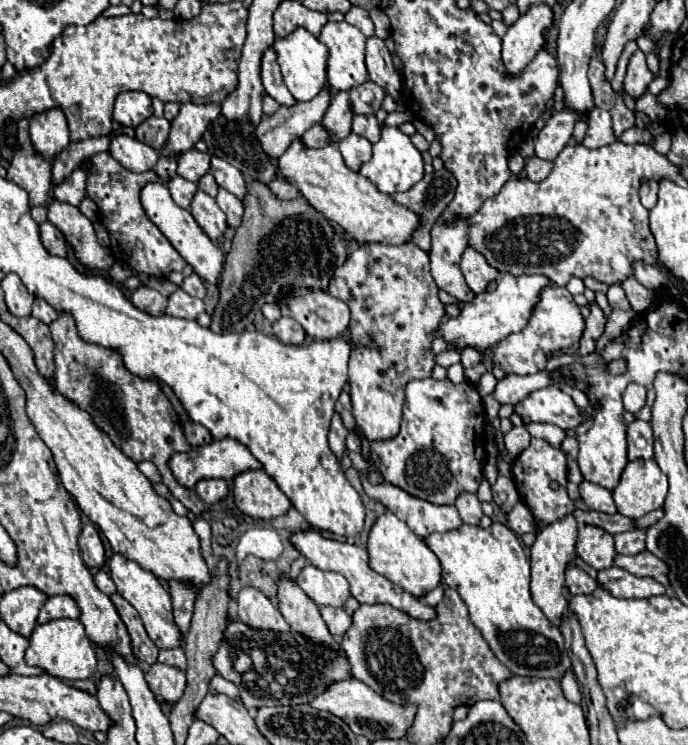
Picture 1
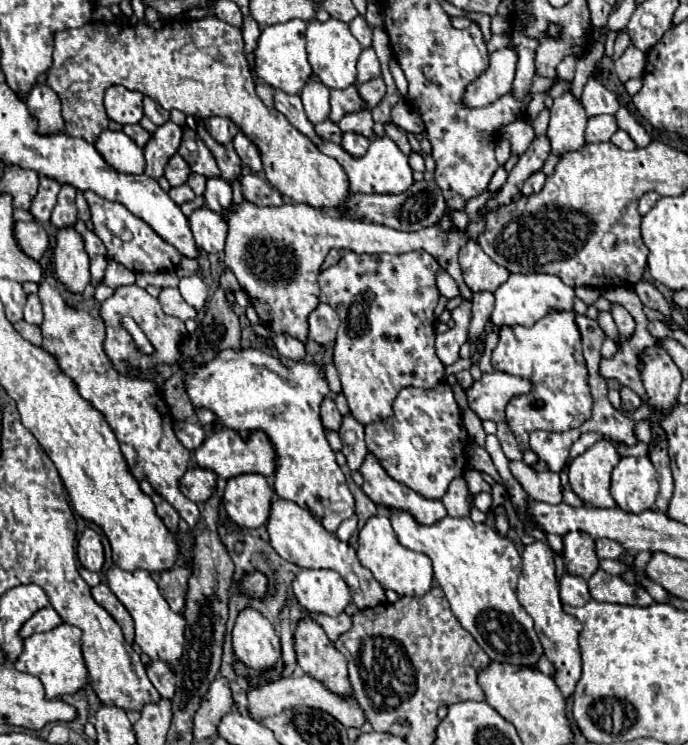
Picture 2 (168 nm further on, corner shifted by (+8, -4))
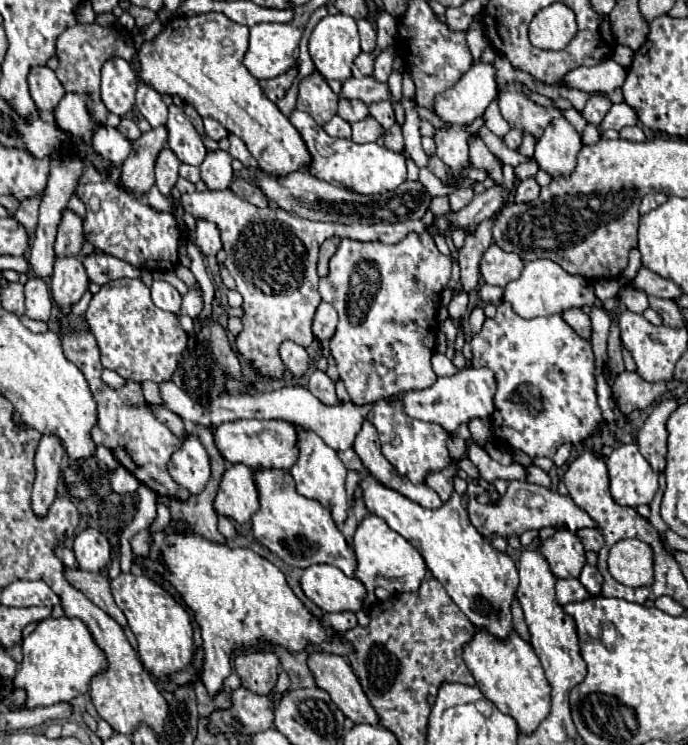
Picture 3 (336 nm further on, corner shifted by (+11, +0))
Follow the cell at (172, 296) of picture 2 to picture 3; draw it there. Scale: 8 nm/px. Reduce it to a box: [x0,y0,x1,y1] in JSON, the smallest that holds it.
[151,281,181,315]

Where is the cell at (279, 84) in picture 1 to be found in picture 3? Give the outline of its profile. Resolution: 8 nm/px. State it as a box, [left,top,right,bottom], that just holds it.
[289,109,407,195]

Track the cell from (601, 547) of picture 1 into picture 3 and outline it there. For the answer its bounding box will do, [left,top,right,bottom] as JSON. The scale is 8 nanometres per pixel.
[539,529,587,577]

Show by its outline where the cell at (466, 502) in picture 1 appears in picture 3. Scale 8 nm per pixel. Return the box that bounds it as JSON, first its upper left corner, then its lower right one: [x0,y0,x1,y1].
[427,463,457,501]

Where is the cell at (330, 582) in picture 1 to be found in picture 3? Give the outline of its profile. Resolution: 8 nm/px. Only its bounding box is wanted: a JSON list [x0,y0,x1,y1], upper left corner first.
[301,565,365,611]

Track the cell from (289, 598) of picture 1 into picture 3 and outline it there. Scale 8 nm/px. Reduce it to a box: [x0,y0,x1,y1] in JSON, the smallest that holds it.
[307,651,377,725]

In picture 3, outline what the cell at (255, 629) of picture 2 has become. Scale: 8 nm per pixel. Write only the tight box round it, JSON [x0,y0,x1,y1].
[233,651,279,693]

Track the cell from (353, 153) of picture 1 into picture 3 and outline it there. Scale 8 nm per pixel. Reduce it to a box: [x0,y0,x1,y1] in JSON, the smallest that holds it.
[351,115,383,143]

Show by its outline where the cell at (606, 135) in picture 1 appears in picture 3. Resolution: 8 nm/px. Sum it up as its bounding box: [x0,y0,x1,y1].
[599,103,637,131]

